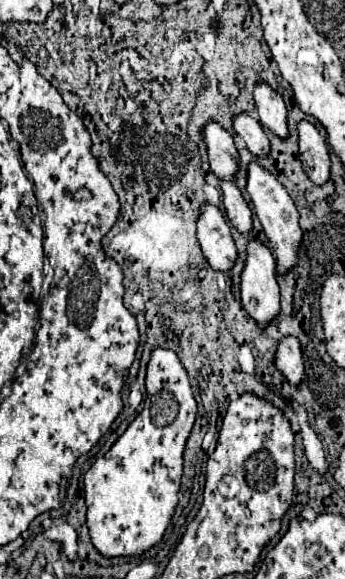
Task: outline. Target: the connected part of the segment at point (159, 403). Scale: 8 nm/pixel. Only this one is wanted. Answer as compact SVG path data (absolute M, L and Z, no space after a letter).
M155 348L147 364L143 410L113 448L85 472L87 526L103 556L135 556L155 546L177 506L183 450L195 422L197 404L187 372L173 350Z

